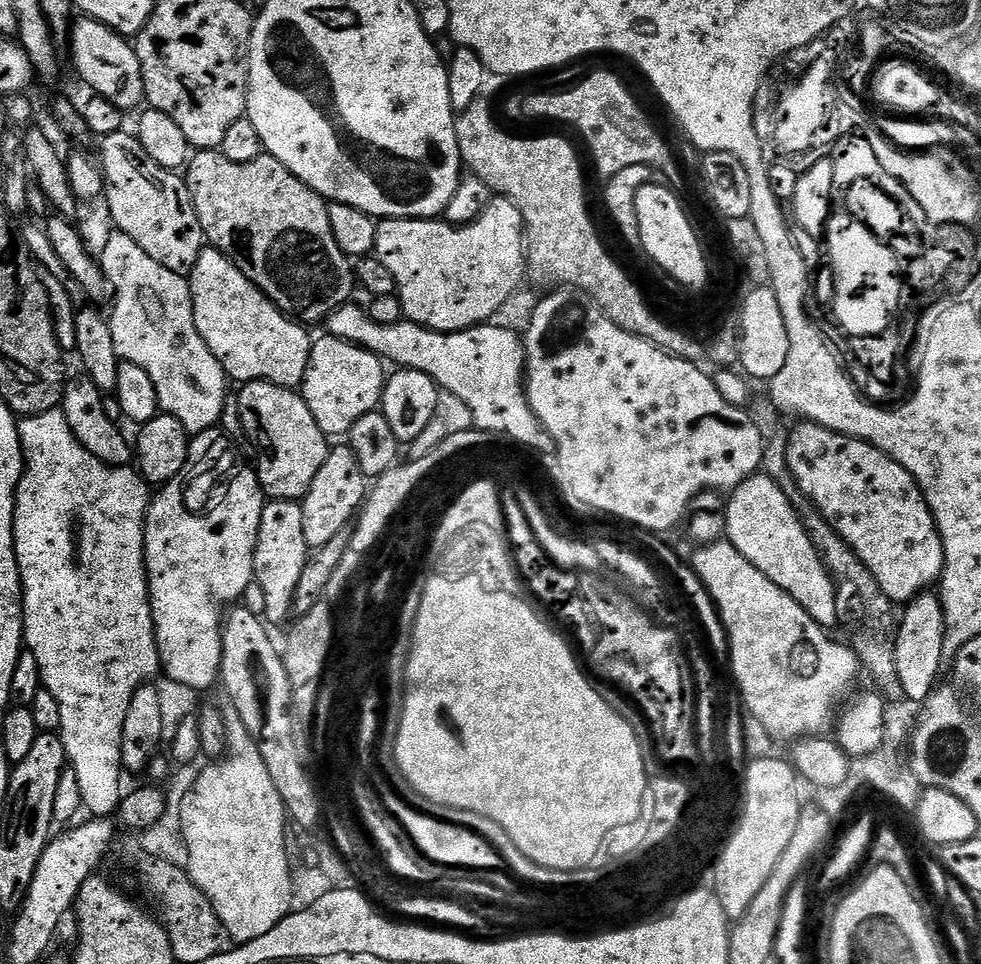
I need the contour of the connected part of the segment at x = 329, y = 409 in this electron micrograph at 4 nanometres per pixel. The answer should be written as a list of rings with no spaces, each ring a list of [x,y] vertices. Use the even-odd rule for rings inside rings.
[[[321,336],[321,340],[317,339],[310,350],[302,395],[306,406],[310,406],[310,414],[314,414],[314,422],[318,422],[324,435],[344,438],[362,414],[370,414],[380,408],[386,379],[385,365],[380,357],[359,348],[357,344],[349,344],[337,336]]]

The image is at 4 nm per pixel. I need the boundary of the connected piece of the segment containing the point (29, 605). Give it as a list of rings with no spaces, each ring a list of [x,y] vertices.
[[[60,408],[37,416],[25,416],[19,421],[18,427],[24,455],[24,473],[16,491],[14,546],[20,584],[24,588],[24,648],[30,654],[34,654],[34,659],[38,662],[43,691],[58,698],[58,706],[62,713],[58,735],[64,743],[70,771],[78,778],[78,787],[82,790],[83,811],[88,812],[87,815],[92,818],[108,818],[119,809],[122,799],[122,726],[126,723],[126,714],[130,710],[130,698],[134,698],[134,694],[142,685],[155,681],[155,676],[159,677],[162,672],[152,607],[148,597],[148,571],[144,565],[144,519],[148,517],[150,485],[135,467],[114,468],[111,464],[103,464],[101,460],[94,458],[94,454],[90,454],[90,450],[86,450],[86,446],[82,446],[82,442],[74,438],[74,430],[70,430],[70,422],[66,422],[66,414]]]

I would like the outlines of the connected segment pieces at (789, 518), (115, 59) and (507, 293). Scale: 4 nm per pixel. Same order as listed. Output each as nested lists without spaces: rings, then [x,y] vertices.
[[[763,474],[751,476],[732,489],[726,511],[726,538],[736,547],[738,554],[742,554],[746,562],[758,566],[774,586],[782,586],[782,590],[786,590],[786,594],[790,594],[790,598],[794,598],[794,602],[798,602],[816,624],[832,630],[840,616],[836,609],[837,585],[819,560],[794,505],[778,485]]]
[[[80,18],[73,23],[70,29],[70,41],[72,40],[72,60],[76,63],[76,72],[89,84],[95,95],[114,102],[121,112],[131,113],[131,108],[139,109],[145,103],[144,83],[142,82],[142,66],[138,62],[138,54],[135,47],[125,37],[119,36],[113,28],[108,28],[102,22],[91,18]]]
[[[496,196],[490,201],[480,212],[480,217],[469,224],[454,225],[449,224],[443,218],[429,218],[427,220],[398,220],[395,218],[384,218],[376,225],[376,251],[374,253],[377,260],[382,262],[382,266],[386,266],[386,270],[390,270],[390,274],[394,274],[394,282],[396,283],[395,295],[400,298],[400,305],[404,311],[404,316],[412,320],[415,324],[421,324],[423,328],[429,328],[435,332],[461,332],[467,328],[475,328],[477,324],[482,324],[493,319],[492,316],[516,291],[520,288],[520,283],[526,280],[526,233],[524,231],[524,219],[518,210],[518,206],[514,206],[514,202],[510,202],[504,196]]]

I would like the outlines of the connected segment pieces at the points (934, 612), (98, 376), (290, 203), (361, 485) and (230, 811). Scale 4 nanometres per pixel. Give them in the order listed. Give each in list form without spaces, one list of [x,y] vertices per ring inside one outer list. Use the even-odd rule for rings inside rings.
[[[935,591],[919,592],[908,601],[899,617],[895,665],[899,681],[905,691],[905,701],[923,705],[924,701],[936,691],[940,667],[946,663],[944,655],[944,611],[939,595]],[[905,611],[905,612],[904,612]],[[904,612],[904,614],[903,614]]]
[[[30,220],[20,228],[21,236],[24,244],[28,248],[31,259],[39,265],[39,267],[47,274],[58,281],[64,282],[67,293],[70,294],[71,305],[74,306],[75,316],[75,342],[76,354],[79,354],[80,360],[86,370],[85,375],[94,382],[96,386],[105,394],[113,393],[117,386],[118,370],[121,361],[114,350],[114,340],[112,334],[111,323],[99,313],[100,310],[95,307],[89,299],[85,290],[79,285],[78,281],[72,278],[69,270],[62,263],[62,258],[58,257],[58,252],[54,250],[54,246],[50,243],[47,229],[41,223]]]
[[[200,150],[186,165],[186,179],[198,222],[204,231],[205,241],[216,248],[266,298],[281,308],[285,316],[305,325],[313,326],[327,321],[331,312],[353,299],[352,288],[357,287],[353,261],[334,242],[334,230],[330,230],[329,201],[302,182],[293,172],[286,170],[278,158],[267,154],[254,158],[254,162],[230,162],[219,150]]]
[[[333,447],[302,501],[302,531],[309,549],[322,547],[336,537],[338,530],[349,527],[363,508],[369,491],[369,481],[362,474],[362,466],[358,466],[358,458],[354,458],[352,449]]]
[[[229,711],[226,723],[228,753],[201,771],[193,789],[182,801],[180,820],[189,851],[188,876],[210,900],[214,912],[229,932],[230,940],[242,945],[262,938],[262,934],[270,934],[270,930],[292,912],[294,877],[286,858],[286,809],[274,786],[274,778],[270,778],[266,762],[262,762],[262,754],[258,754],[258,746],[250,738],[246,726],[242,726],[238,714]]]

